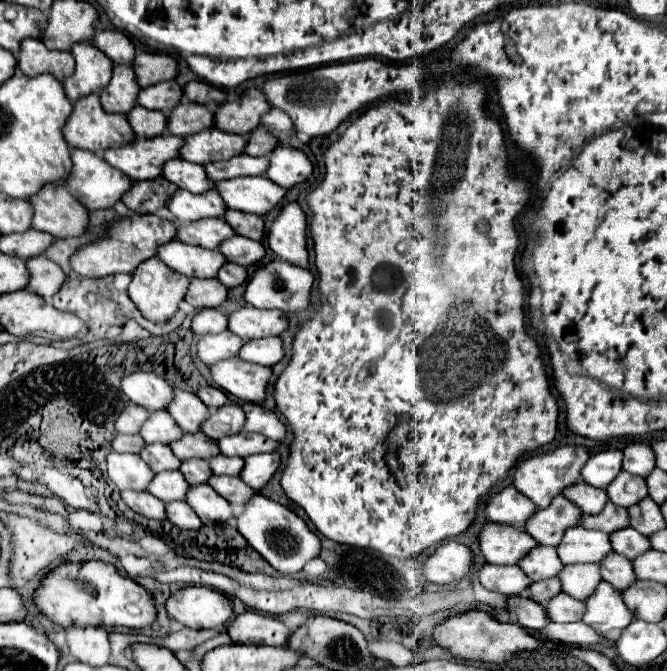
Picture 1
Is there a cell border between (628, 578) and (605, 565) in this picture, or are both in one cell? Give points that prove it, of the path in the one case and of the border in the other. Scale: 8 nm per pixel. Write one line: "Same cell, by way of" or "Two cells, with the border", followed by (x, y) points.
Same cell, by way of (619, 564)

